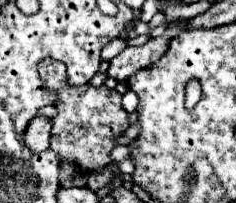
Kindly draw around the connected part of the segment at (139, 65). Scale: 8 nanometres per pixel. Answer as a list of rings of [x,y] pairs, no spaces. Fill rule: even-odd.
[[[167,29],[161,37],[149,39],[141,47],[127,47],[123,53],[119,53],[115,59],[111,59],[111,65],[107,69],[109,77],[115,77],[117,81],[125,81],[125,79],[129,79],[129,75],[133,75],[133,71],[149,67],[151,63],[161,59],[161,55],[169,47],[169,41],[173,37],[177,37],[177,33],[179,33],[179,29]]]

